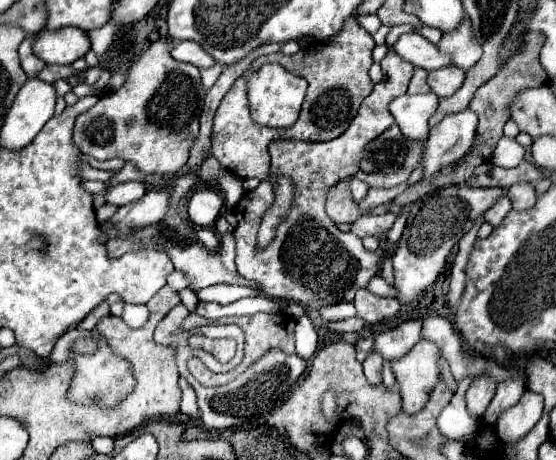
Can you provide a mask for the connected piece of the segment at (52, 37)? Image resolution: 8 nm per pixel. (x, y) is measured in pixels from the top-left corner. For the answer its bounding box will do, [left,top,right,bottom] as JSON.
[34,28,90,64]

